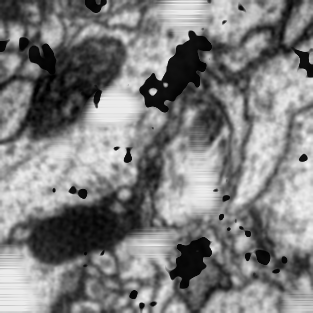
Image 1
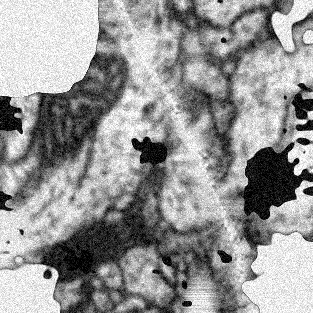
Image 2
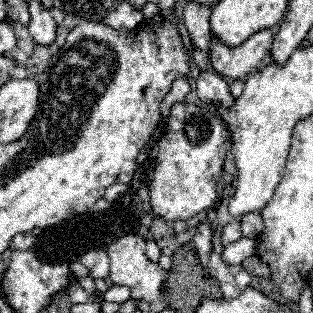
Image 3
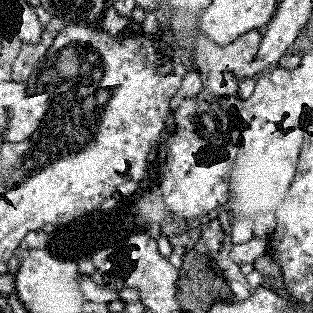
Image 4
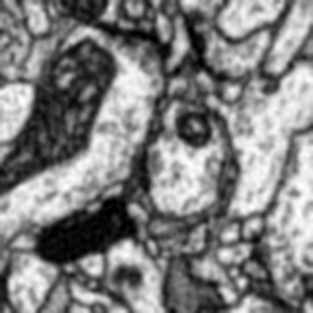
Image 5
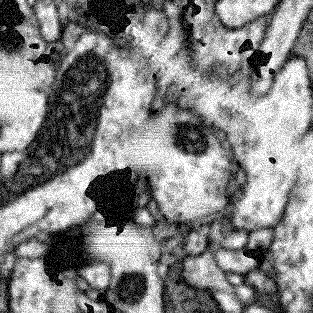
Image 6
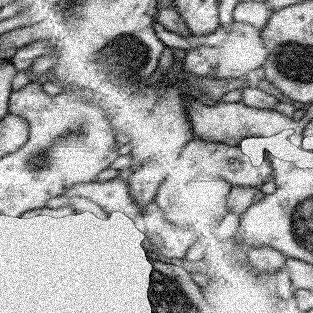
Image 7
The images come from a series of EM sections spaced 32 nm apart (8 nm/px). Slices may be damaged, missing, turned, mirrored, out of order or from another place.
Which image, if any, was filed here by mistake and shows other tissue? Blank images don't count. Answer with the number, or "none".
7

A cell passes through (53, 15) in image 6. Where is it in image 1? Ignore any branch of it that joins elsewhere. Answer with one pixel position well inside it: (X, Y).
(51, 32)

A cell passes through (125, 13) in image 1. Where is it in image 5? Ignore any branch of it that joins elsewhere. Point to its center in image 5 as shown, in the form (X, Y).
(129, 26)

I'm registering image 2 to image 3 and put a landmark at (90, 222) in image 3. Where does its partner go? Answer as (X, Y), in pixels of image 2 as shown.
(99, 235)

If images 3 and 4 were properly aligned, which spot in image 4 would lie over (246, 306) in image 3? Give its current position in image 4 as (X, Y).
(258, 304)

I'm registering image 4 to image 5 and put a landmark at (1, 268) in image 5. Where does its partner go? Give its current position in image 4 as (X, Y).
(13, 266)

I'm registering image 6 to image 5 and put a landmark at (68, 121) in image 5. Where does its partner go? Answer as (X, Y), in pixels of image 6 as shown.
(74, 129)

